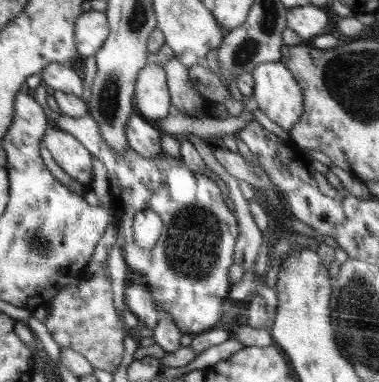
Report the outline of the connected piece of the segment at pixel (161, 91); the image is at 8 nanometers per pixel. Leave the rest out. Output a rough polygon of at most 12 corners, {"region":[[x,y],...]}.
{"region":[[146,63],[136,79],[137,113],[153,125],[171,112],[163,67]]}

